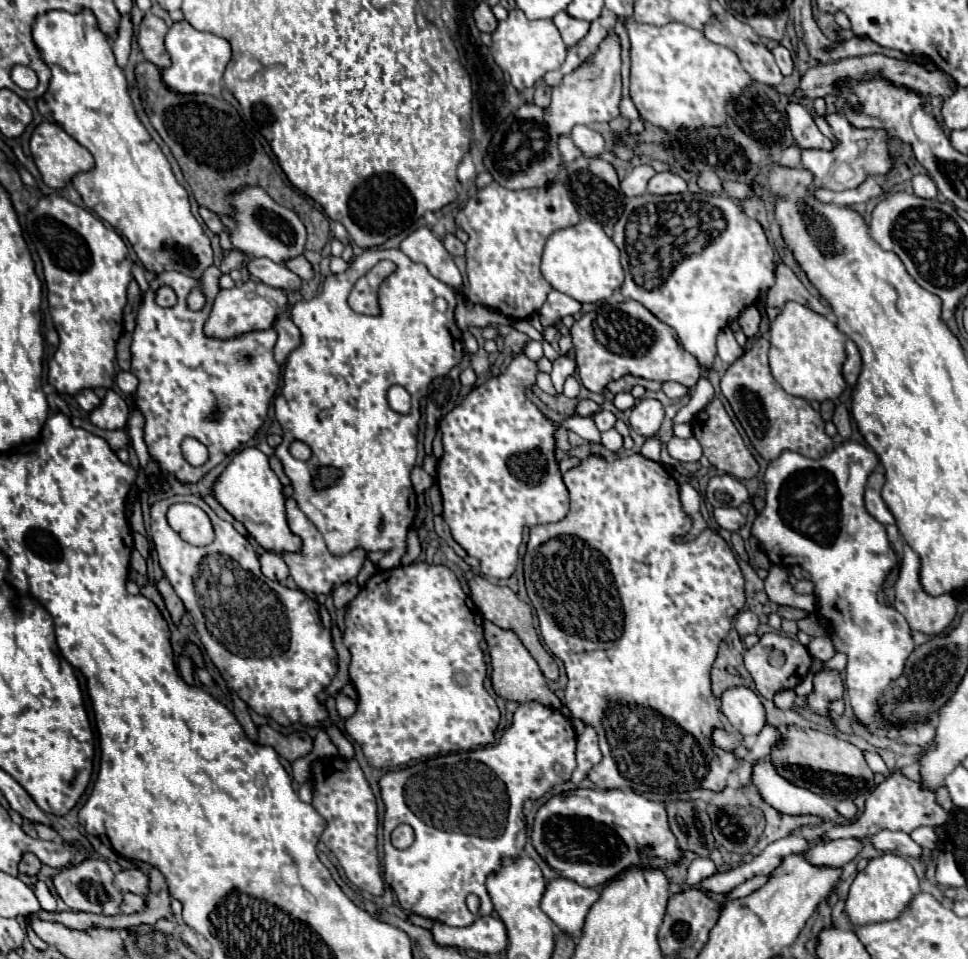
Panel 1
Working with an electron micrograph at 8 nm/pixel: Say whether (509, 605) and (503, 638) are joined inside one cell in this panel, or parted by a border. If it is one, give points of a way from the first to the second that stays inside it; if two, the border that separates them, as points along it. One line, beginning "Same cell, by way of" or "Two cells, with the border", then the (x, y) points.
Two cells, with the border (484, 620), (491, 621), (491, 623), (501, 627), (501, 629), (514, 631), (528, 651)

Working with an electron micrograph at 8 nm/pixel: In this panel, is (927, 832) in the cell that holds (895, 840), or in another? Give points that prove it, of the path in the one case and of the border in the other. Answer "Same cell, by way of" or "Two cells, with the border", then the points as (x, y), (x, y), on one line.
Two cells, with the border (910, 834), (911, 839), (915, 843), (918, 843), (923, 848), (924, 851)

